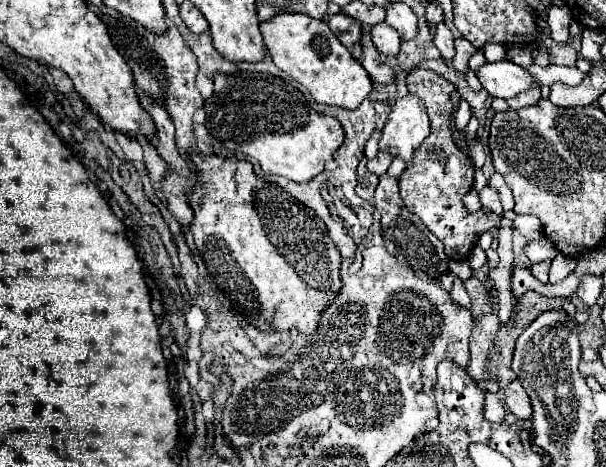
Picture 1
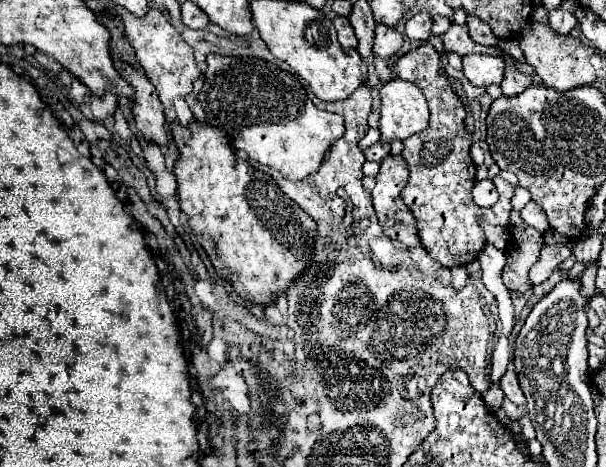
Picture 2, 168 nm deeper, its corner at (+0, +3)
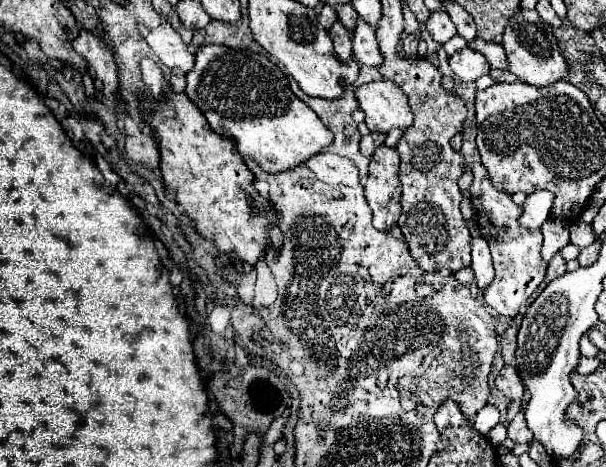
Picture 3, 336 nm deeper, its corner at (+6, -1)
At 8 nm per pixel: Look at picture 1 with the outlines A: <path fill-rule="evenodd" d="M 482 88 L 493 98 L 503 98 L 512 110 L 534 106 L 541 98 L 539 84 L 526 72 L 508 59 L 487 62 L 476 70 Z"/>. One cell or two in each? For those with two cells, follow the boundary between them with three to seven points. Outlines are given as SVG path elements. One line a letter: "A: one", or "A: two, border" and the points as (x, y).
A: two, border (538, 87), (531, 86), (506, 100)

